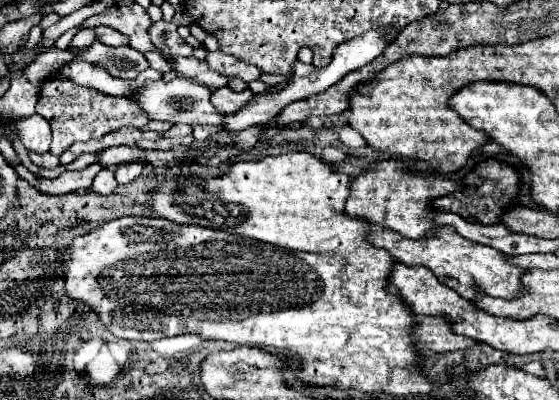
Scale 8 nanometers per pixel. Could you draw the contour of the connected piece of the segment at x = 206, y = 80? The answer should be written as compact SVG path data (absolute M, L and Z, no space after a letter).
M193 56L189 58L169 58L171 68L181 74L187 80L195 80L197 84L203 84L211 90L217 90L221 86L225 86L229 80L217 72L213 72L205 60L197 60Z

